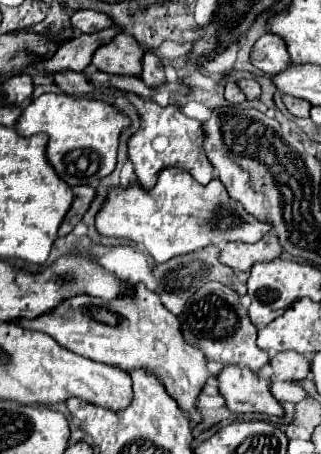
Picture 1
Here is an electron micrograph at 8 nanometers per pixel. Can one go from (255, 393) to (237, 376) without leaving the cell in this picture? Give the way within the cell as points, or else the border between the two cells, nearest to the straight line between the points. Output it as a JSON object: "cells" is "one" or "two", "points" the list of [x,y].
{"cells":"one","points":[[245,393]]}

